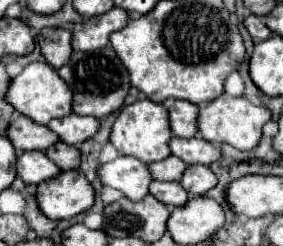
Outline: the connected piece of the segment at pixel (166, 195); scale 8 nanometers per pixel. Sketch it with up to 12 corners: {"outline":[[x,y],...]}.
{"outline":[[151,182],[149,194],[169,206],[187,200],[179,182]]}

